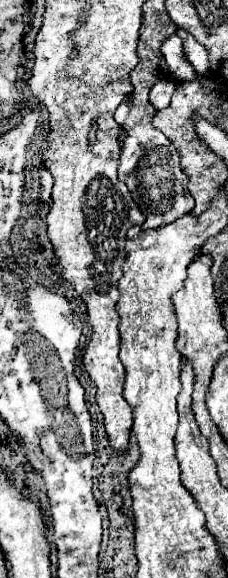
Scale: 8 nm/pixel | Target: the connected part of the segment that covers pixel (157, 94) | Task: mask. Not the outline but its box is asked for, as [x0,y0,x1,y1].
[149,78,175,110]

